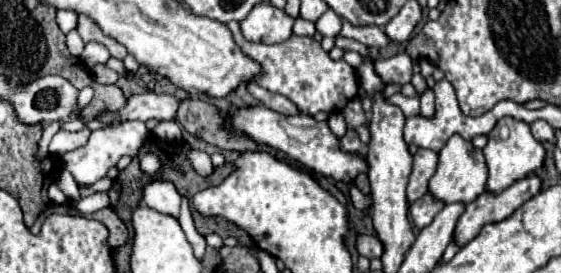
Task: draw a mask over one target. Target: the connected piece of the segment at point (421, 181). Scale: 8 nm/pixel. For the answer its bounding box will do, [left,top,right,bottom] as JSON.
[406,148,439,204]

